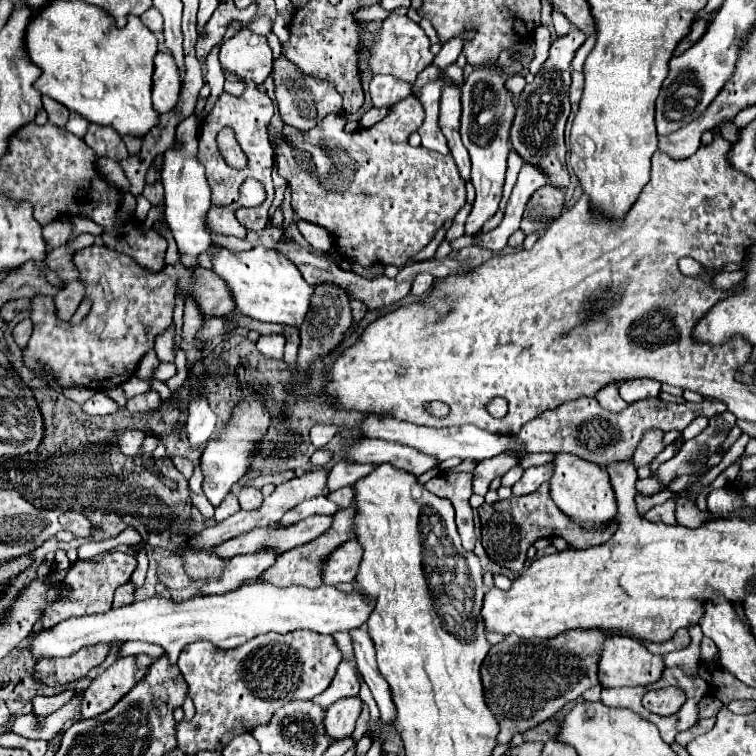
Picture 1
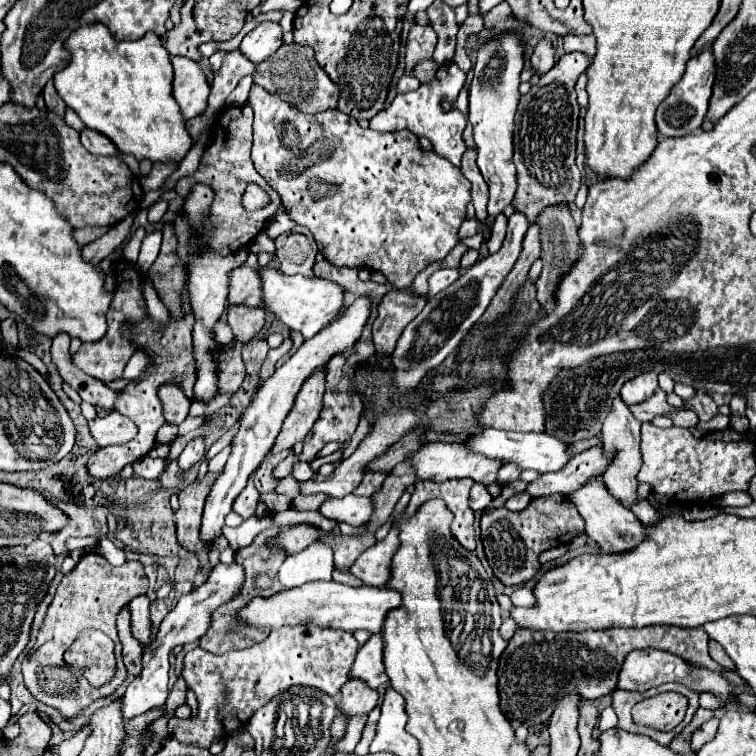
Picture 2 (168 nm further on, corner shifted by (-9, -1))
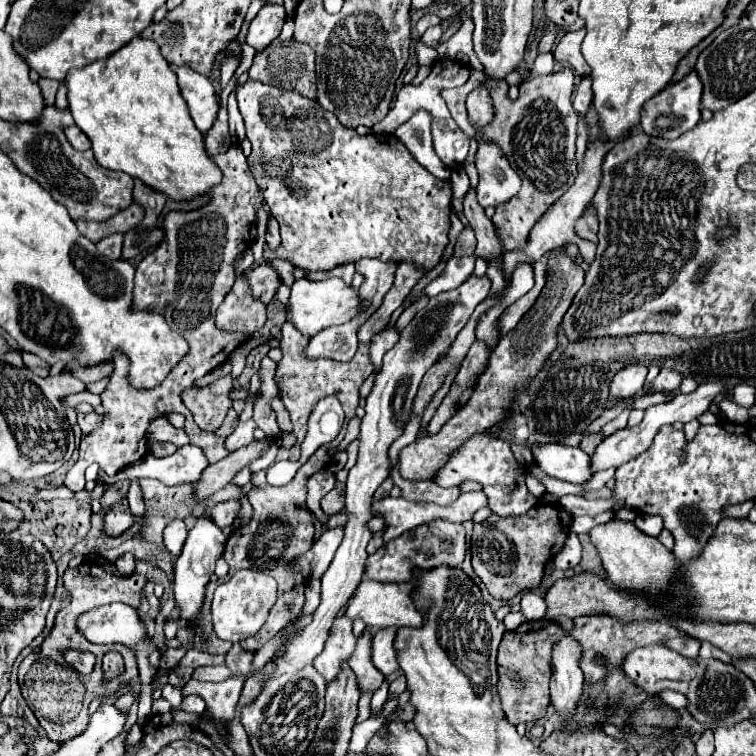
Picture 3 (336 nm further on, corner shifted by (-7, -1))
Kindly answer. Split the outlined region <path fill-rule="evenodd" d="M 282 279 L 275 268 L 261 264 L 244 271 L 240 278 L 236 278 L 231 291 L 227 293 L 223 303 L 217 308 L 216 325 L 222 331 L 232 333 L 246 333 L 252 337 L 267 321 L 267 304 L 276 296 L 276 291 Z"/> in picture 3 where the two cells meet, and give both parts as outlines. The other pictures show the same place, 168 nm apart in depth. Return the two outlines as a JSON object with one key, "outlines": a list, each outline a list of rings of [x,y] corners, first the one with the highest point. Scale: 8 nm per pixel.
{"outlines":[[[[266,264],[251,266],[241,277],[248,283],[251,295],[266,306],[276,296],[276,291],[282,283],[275,268]]],[[[240,277],[236,278],[231,291],[227,293],[223,303],[217,308],[216,325],[222,331],[246,333],[252,337],[252,335],[255,335],[265,325],[267,318],[266,305],[251,295],[248,283],[244,278]]]]}

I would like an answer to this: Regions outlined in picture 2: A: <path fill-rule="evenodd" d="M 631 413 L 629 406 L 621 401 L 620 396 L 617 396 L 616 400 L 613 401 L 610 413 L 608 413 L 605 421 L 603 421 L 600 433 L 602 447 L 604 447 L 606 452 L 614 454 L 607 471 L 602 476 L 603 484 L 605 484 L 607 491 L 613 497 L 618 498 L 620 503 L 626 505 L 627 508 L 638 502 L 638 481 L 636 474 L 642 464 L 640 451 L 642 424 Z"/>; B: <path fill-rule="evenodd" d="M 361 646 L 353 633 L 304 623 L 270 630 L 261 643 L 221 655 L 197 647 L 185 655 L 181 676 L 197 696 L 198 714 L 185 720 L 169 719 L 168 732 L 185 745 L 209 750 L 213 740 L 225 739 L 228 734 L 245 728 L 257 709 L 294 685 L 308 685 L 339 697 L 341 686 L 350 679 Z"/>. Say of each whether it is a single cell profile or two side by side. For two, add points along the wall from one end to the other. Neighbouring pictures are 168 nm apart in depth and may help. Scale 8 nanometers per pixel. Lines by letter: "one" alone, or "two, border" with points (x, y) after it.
A: one
B: one

